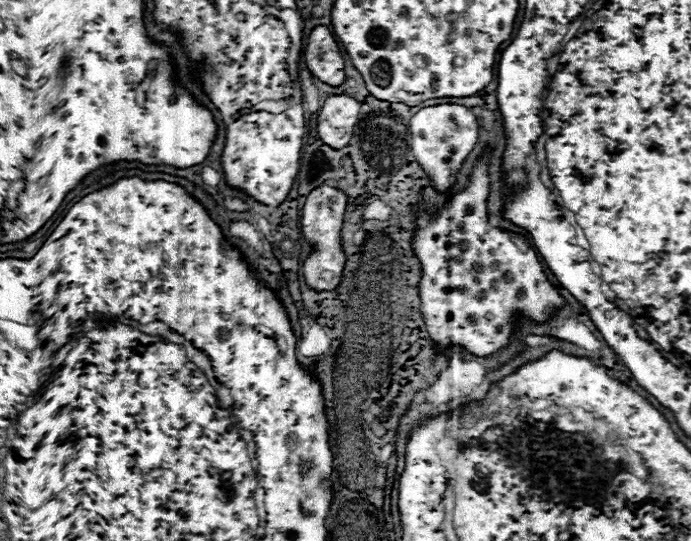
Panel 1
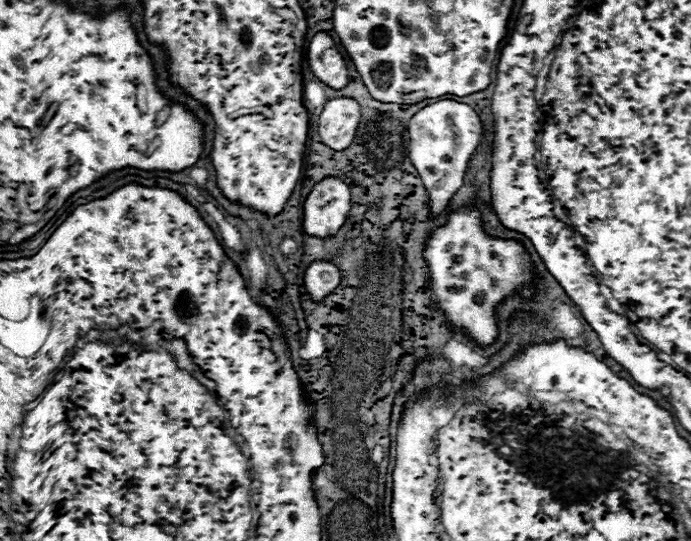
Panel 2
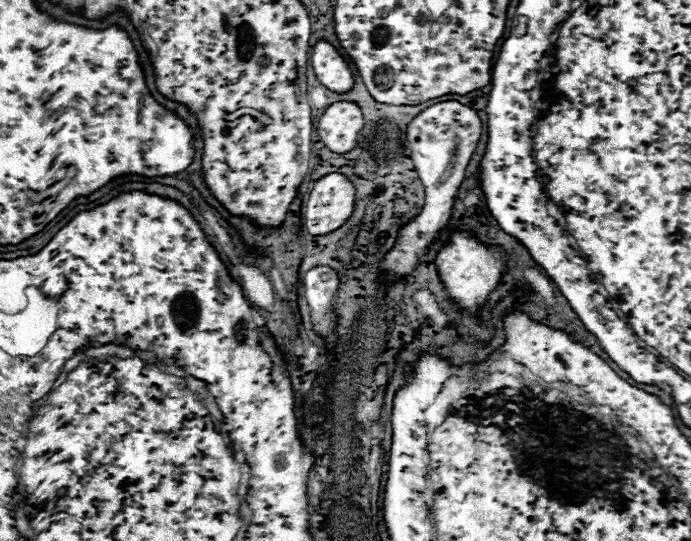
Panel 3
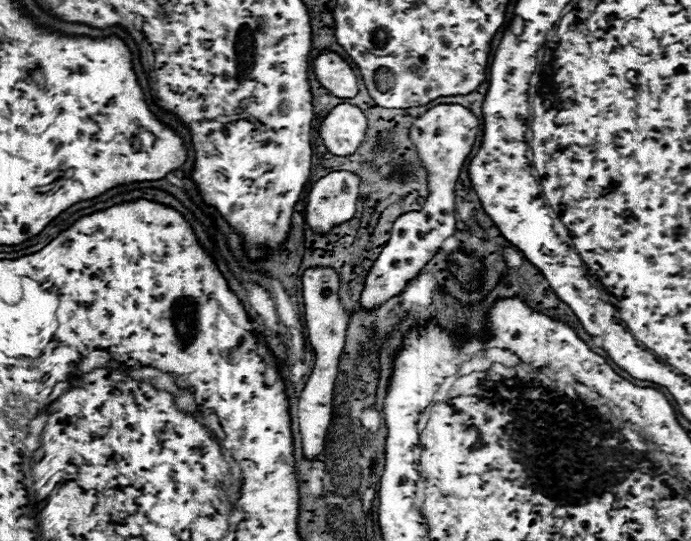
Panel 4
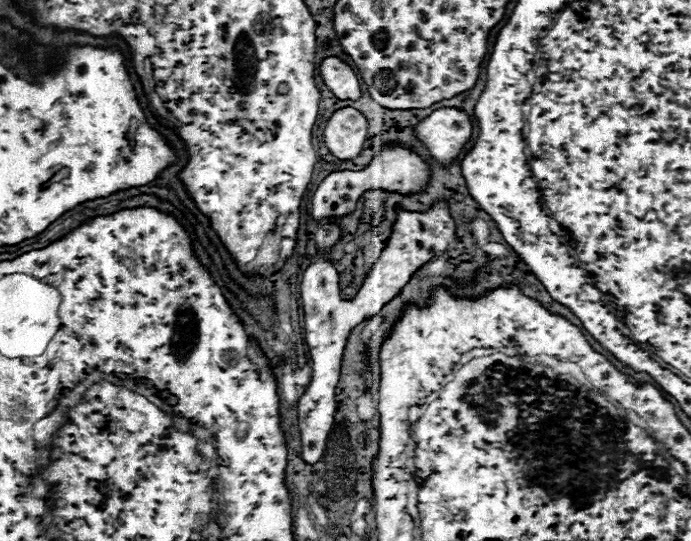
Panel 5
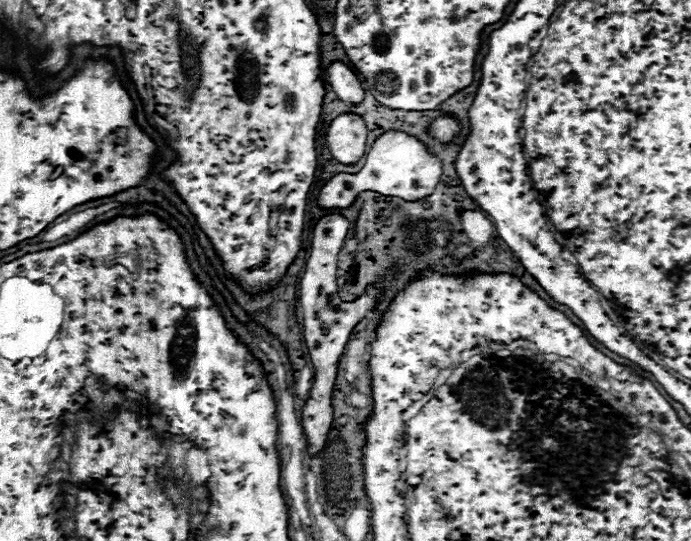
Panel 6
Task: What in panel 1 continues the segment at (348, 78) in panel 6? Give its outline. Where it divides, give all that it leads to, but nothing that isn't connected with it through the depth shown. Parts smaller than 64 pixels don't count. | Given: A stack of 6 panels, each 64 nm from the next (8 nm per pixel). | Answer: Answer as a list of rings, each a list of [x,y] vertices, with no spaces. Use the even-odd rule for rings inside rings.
[[[316,26],[310,32],[304,60],[312,76],[316,76],[320,82],[330,86],[344,82],[344,60],[332,32],[326,26]]]

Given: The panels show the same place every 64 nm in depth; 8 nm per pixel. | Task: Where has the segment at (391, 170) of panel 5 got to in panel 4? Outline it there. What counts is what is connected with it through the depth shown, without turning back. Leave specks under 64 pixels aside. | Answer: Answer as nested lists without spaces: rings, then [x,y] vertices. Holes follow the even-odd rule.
[[[330,172],[320,178],[306,204],[306,224],[310,228],[332,228],[354,216],[358,198],[358,176],[352,172]]]

